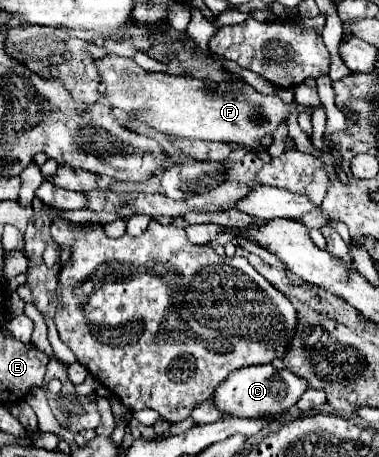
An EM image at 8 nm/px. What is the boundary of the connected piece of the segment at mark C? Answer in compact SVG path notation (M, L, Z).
M252 365L252 367L242 367L236 369L216 391L212 393L212 405L222 413L222 415L240 415L254 419L256 415L284 415L300 395L308 389L308 383L288 369L274 369L272 365Z

